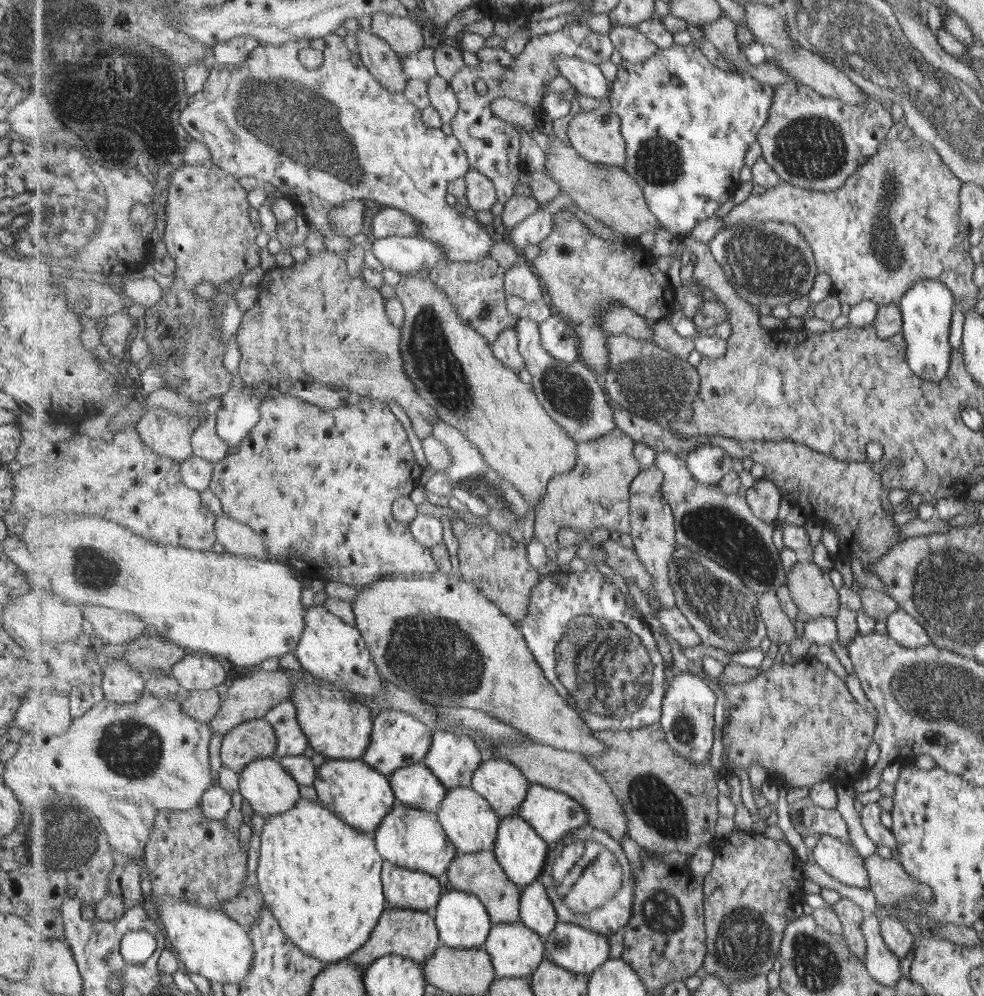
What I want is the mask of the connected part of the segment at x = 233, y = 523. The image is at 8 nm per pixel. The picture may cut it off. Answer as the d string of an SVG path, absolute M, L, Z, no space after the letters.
M227 514L217 518L216 534L218 542L226 548L226 552L253 555L264 561L273 560L274 555L264 544L264 539L247 524Z

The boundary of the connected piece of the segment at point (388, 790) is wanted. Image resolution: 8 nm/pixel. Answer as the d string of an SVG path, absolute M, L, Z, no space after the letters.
M362 758L355 760L326 759L326 761L318 767L314 788L318 792L319 802L328 810L331 810L337 817L348 822L355 829L372 836L375 836L377 828L385 819L387 819L388 815L394 809L394 804L398 802L393 792L392 784L390 783L390 777L385 776L384 773L380 773L377 769L374 769Z

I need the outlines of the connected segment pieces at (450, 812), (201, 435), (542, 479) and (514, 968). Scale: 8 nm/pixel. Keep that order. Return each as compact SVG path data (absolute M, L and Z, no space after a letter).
M471 786L448 789L447 796L441 802L438 817L444 832L447 832L449 839L453 840L459 853L493 851L500 823L503 820L494 812L492 805L485 800L485 797L475 792Z
M210 398L204 406L209 416L203 424L197 426L197 430L191 436L191 448L193 455L217 464L229 455L229 445L219 436L216 429L216 416L221 406L221 398Z
M405 275L401 277L399 283L395 286L395 295L397 295L404 304L406 310L405 323L402 325L400 341L401 355L404 361L405 374L409 376L409 380L413 380L412 384L416 389L416 392L427 402L431 407L437 410L439 419L443 419L447 424L453 425L456 429L463 432L473 444L479 446L481 454L483 454L486 464L494 469L503 479L506 479L510 484L513 484L521 494L523 498L529 502L529 506L537 507L537 504L545 498L547 494L547 488L549 482L555 477L565 475L570 471L573 471L578 465L578 442L573 439L567 432L567 429L563 428L549 413L545 410L544 405L541 404L540 398L537 397L532 384L527 384L519 378L519 374L512 369L509 369L501 360L498 360L493 353L489 341L487 341L479 332L476 332L470 322L465 320L464 313L457 307L453 306L449 296L445 294L445 290L441 286L437 286L430 278L417 278L415 276Z
M519 920L517 923L494 925L488 942L483 946L492 956L496 978L525 979L530 978L546 957L545 938Z

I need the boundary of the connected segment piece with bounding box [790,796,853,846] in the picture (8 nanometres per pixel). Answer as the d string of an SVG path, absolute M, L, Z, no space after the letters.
M808 796L790 806L790 816L793 827L801 837L831 835L853 846L849 840L847 824L838 809L820 808Z

